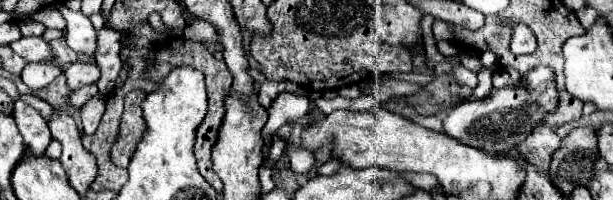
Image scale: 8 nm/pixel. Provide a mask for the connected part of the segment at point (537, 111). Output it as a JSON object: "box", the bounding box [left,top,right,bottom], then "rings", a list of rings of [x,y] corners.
{"box":[444,66,558,152],"rings":[[[536,66],[526,72],[514,86],[492,88],[482,100],[472,100],[454,106],[444,118],[446,134],[486,152],[508,152],[522,144],[534,128],[538,128],[546,114],[558,108],[558,88],[554,70],[550,66]]]}

